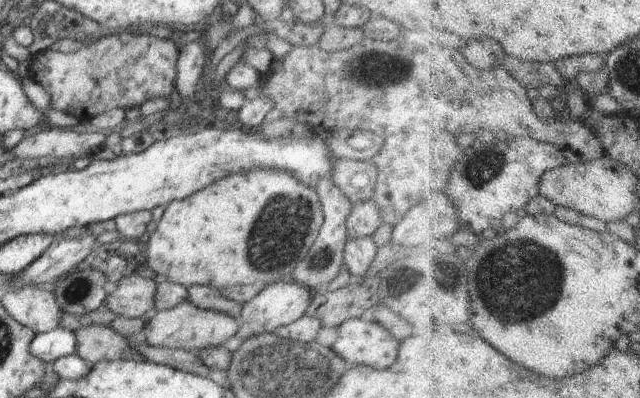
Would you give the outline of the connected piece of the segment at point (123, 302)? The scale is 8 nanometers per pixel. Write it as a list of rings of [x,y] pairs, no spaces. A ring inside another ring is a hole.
[[[138,274],[124,277],[106,297],[106,305],[116,316],[142,317],[155,308],[157,287],[154,279]]]

